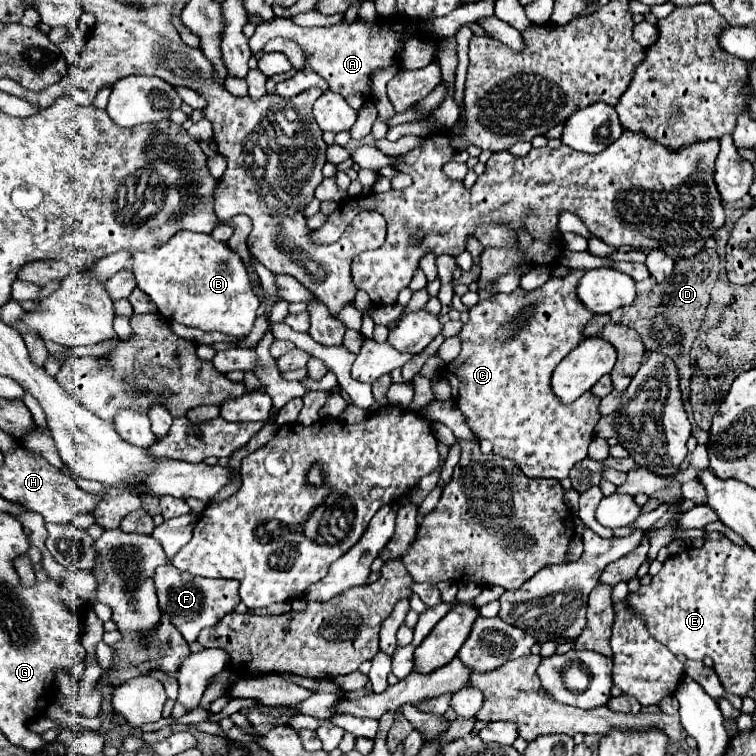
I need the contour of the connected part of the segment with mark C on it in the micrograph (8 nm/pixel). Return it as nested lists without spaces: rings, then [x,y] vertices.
[[[570,268],[570,274],[568,274],[568,276],[562,276],[562,278],[554,278],[554,276],[552,276],[544,286],[540,286],[540,288],[536,288],[536,290],[524,292],[524,290],[518,286],[518,288],[516,288],[514,292],[510,292],[510,294],[496,294],[496,296],[492,296],[492,298],[488,298],[488,300],[480,300],[476,306],[472,306],[472,308],[468,310],[470,320],[462,326],[462,330],[460,330],[460,334],[458,334],[460,344],[462,344],[460,354],[458,354],[450,364],[446,364],[444,370],[442,370],[442,378],[448,380],[448,384],[450,384],[450,388],[452,388],[452,400],[454,400],[456,406],[460,408],[460,412],[462,412],[462,416],[464,416],[468,428],[470,428],[480,440],[482,440],[482,438],[490,440],[490,442],[494,444],[494,450],[492,450],[492,452],[494,452],[494,454],[500,454],[500,456],[504,456],[504,458],[514,460],[526,476],[534,476],[534,478],[554,478],[557,480],[566,478],[568,472],[572,470],[572,466],[574,466],[576,462],[580,462],[580,460],[586,458],[586,454],[588,454],[588,444],[592,442],[592,438],[594,438],[594,428],[596,428],[596,424],[598,424],[598,420],[600,420],[600,410],[598,410],[600,398],[598,398],[598,396],[592,396],[592,392],[588,390],[588,392],[584,392],[584,396],[578,398],[576,402],[572,402],[572,404],[560,404],[560,398],[552,392],[552,382],[550,382],[552,372],[554,372],[554,368],[560,364],[560,360],[562,360],[572,348],[576,348],[576,344],[580,344],[580,340],[584,340],[584,328],[586,328],[588,320],[592,318],[592,314],[588,312],[588,308],[584,308],[584,304],[580,304],[580,298],[576,296],[576,284],[580,282],[580,276],[582,276],[582,274],[584,274],[584,270],[574,270],[574,268]]]

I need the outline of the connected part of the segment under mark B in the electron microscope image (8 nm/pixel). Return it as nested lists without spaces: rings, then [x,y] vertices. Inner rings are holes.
[[[178,232],[172,236],[168,244],[158,248],[156,252],[136,252],[134,254],[134,276],[138,282],[138,288],[150,296],[150,300],[158,306],[158,312],[166,320],[176,320],[186,326],[194,326],[206,332],[222,332],[228,336],[248,336],[254,328],[256,310],[260,306],[258,298],[252,292],[248,270],[230,248],[230,244],[216,240],[212,234],[198,234],[198,232]]]

